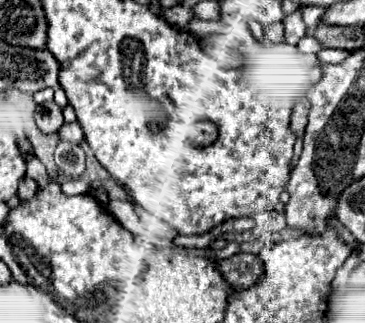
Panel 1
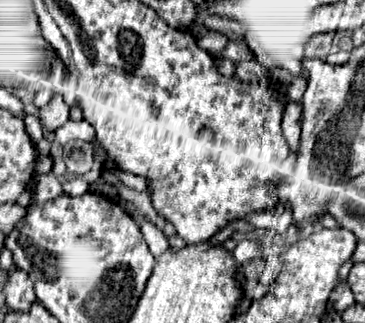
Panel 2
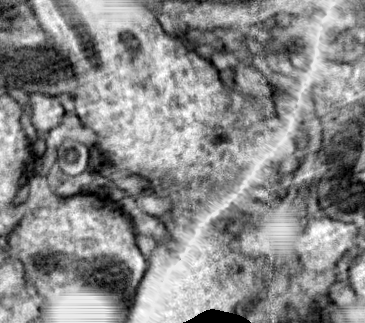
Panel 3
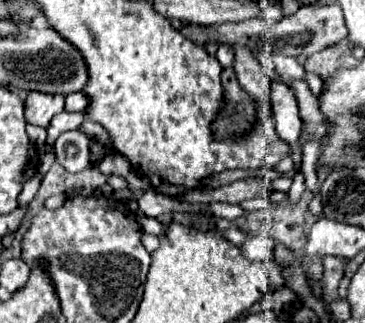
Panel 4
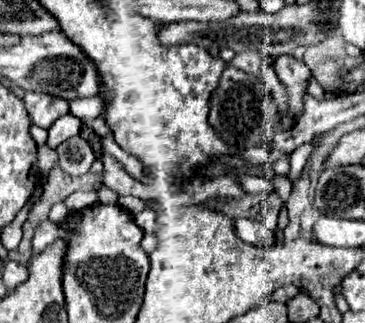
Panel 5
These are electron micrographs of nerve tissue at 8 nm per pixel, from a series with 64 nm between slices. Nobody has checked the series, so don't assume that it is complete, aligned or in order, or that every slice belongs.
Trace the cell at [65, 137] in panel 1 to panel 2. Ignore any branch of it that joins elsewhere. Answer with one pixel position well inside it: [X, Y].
[84, 130]

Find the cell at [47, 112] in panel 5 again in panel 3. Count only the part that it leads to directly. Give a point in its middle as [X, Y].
[46, 110]

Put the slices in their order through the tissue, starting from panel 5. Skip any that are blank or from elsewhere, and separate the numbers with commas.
5, 4, 3, 2, 1

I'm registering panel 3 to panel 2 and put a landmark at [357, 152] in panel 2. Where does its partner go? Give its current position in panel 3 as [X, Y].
[364, 149]

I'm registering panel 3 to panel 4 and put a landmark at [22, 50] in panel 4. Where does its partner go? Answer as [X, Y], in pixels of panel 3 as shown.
[16, 48]

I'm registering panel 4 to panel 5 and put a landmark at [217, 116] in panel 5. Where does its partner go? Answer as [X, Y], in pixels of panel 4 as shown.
[214, 125]

